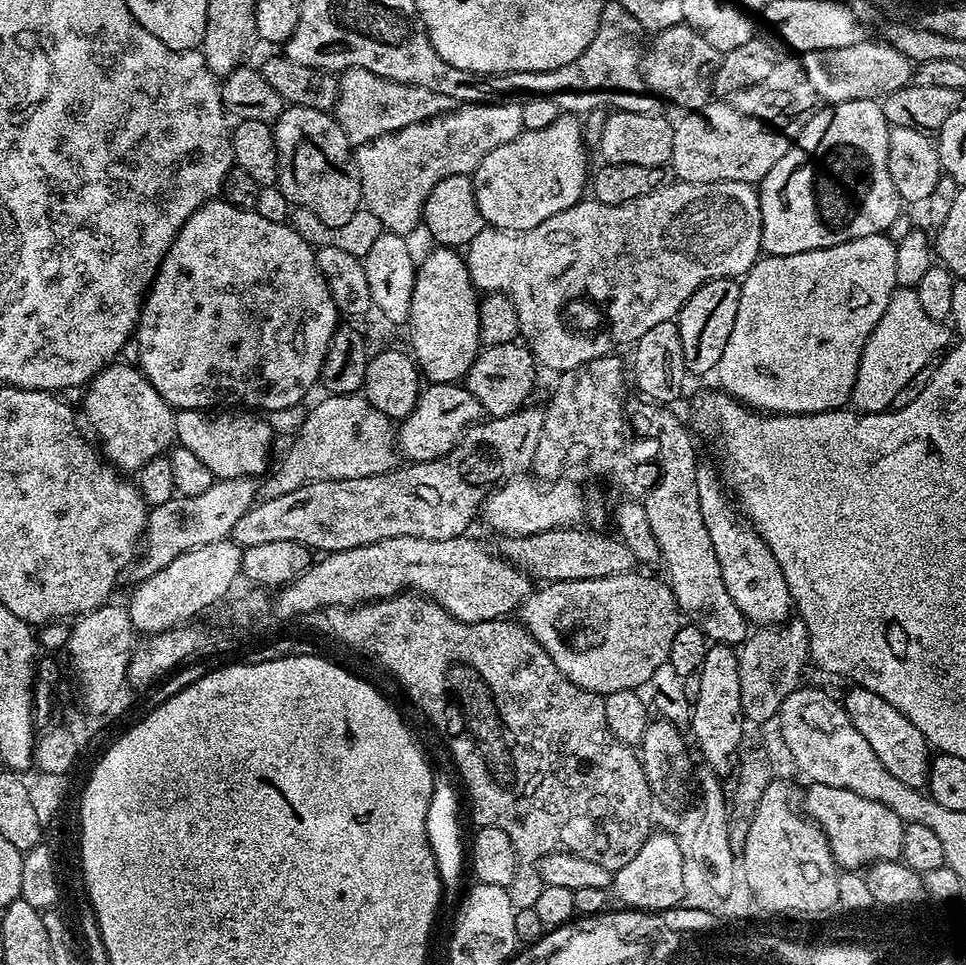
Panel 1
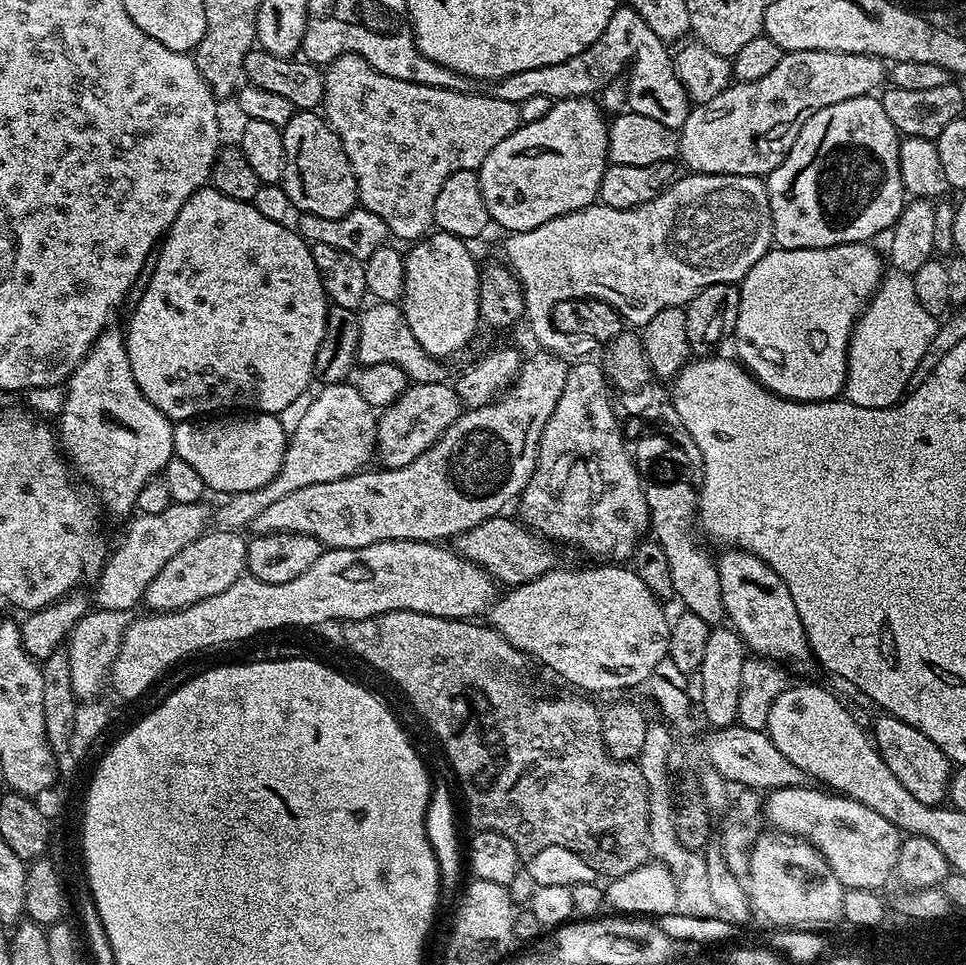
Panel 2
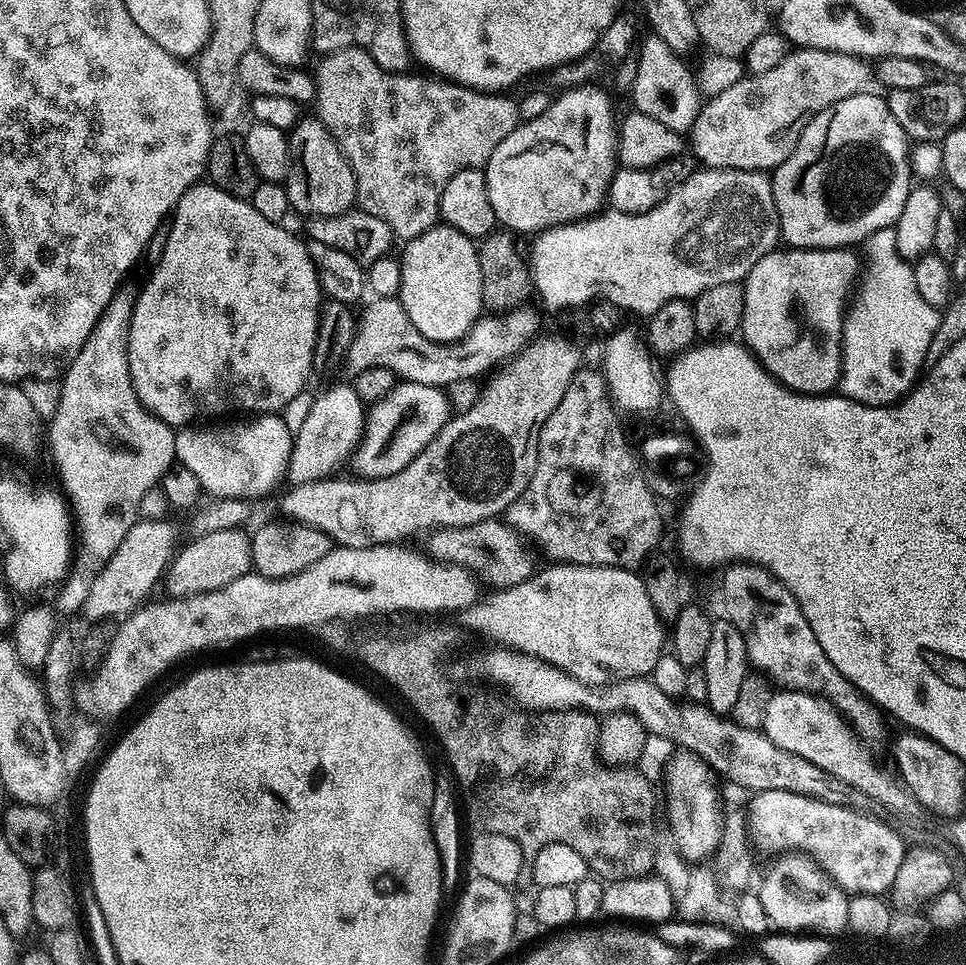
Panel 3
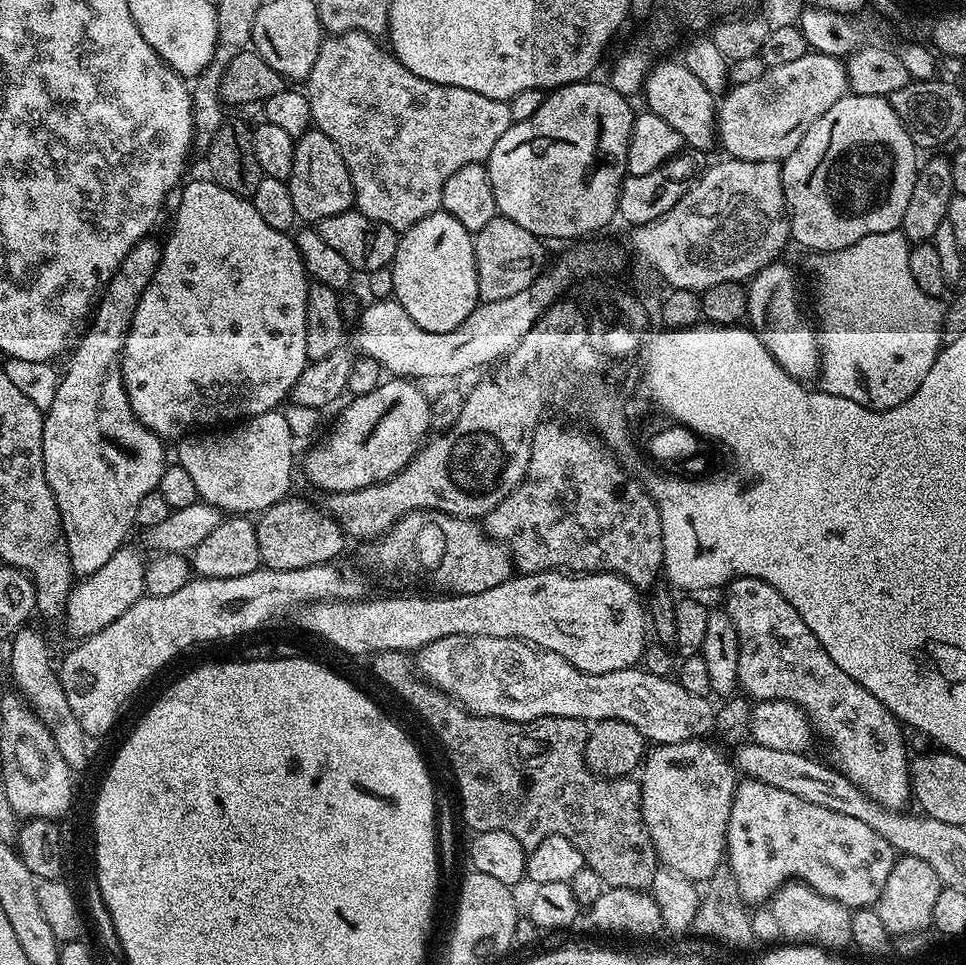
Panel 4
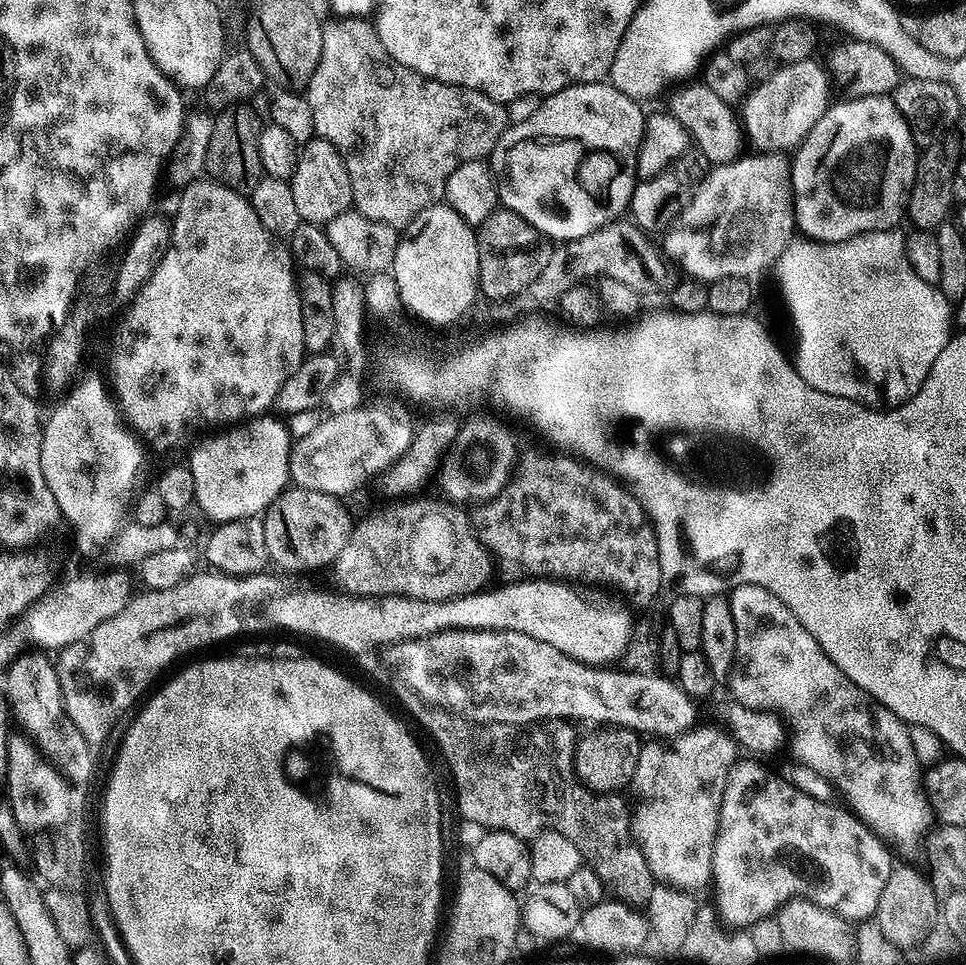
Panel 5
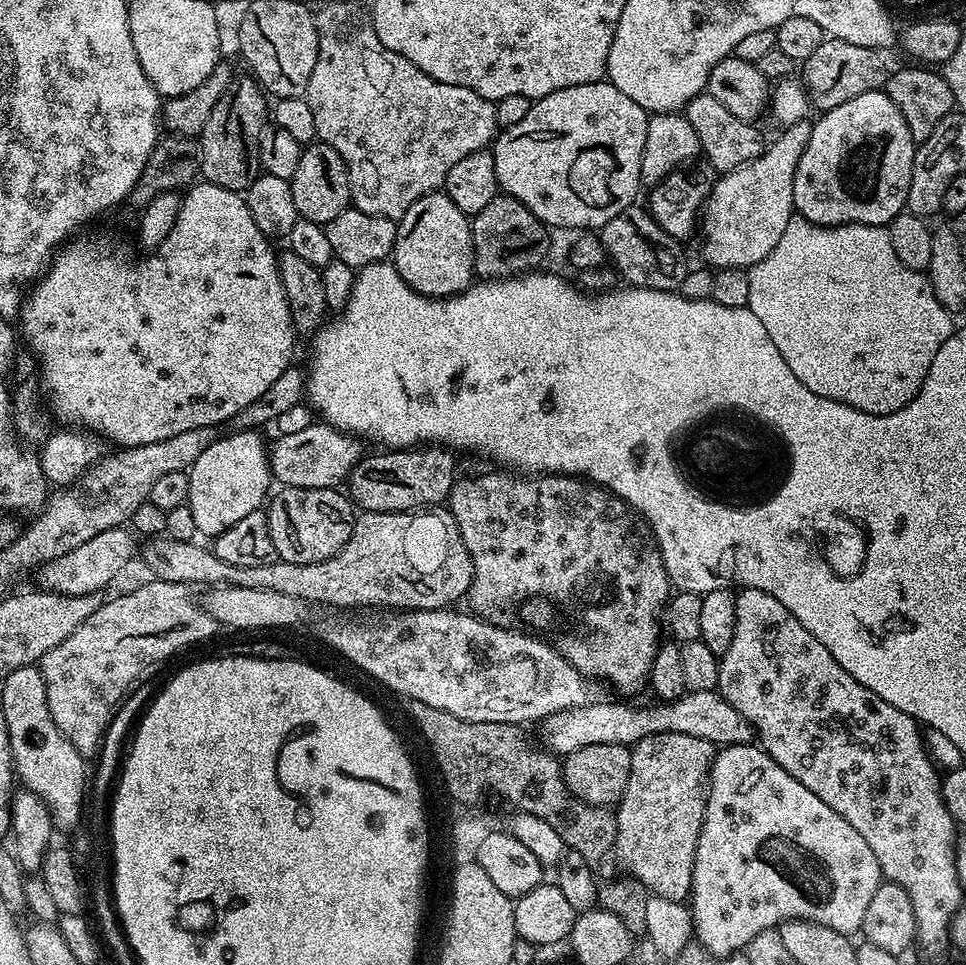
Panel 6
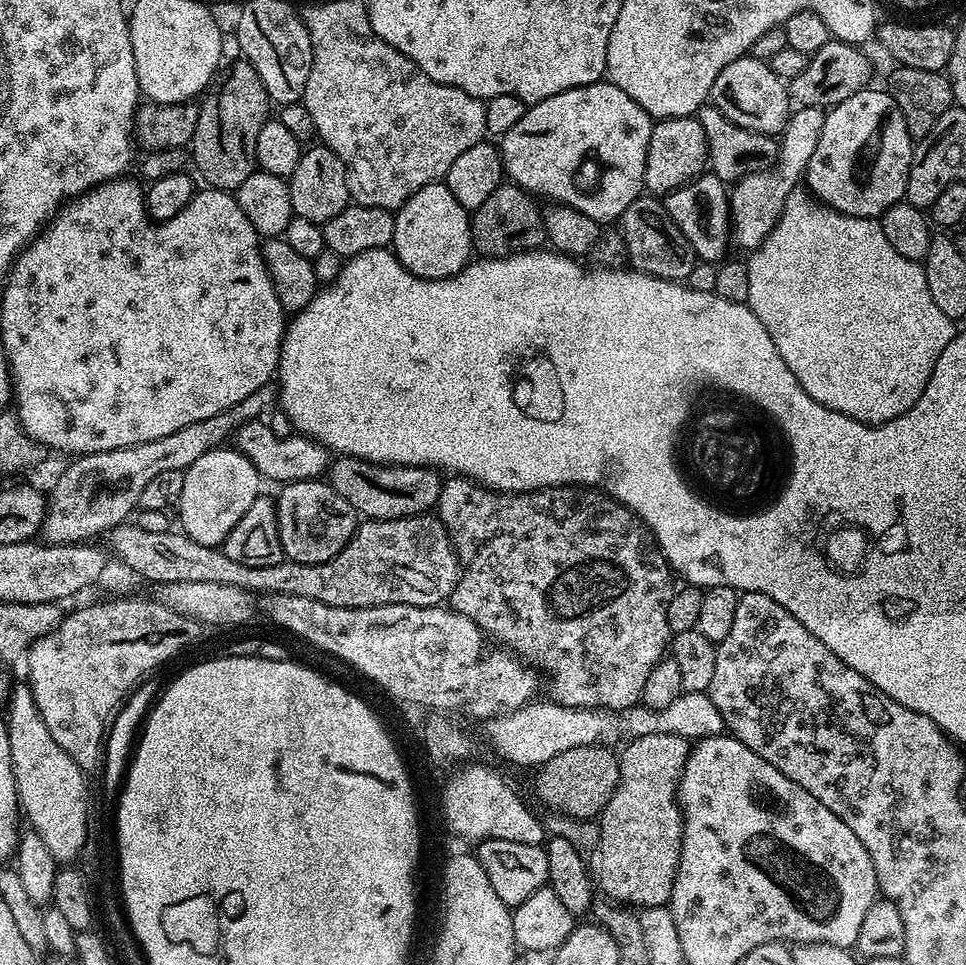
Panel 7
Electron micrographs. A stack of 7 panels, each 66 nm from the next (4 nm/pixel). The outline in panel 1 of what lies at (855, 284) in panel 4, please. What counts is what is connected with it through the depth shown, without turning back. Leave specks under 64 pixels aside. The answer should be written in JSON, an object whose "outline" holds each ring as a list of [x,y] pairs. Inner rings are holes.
{"outline":[[[897,287],[886,306],[886,312],[882,314],[882,318],[878,318],[878,326],[874,326],[874,330],[862,350],[851,403],[863,413],[889,411],[898,390],[902,390],[902,386],[906,386],[906,382],[910,382],[910,378],[914,378],[914,374],[918,374],[923,368],[929,367],[949,347],[948,326],[947,323],[929,318],[922,311],[916,289]]]}

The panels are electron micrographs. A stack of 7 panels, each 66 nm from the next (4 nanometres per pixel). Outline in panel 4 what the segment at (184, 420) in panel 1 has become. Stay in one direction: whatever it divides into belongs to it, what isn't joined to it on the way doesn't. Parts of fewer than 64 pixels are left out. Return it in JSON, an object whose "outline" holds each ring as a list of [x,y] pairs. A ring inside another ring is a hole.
{"outline":[[[273,410],[245,419],[229,428],[232,428],[229,432],[213,431],[216,432],[213,436],[196,436],[193,440],[181,439],[178,444],[178,463],[190,470],[190,478],[194,478],[194,486],[198,486],[198,497],[203,503],[211,504],[224,514],[259,514],[289,495],[294,445],[290,426],[287,425],[283,411]]]}

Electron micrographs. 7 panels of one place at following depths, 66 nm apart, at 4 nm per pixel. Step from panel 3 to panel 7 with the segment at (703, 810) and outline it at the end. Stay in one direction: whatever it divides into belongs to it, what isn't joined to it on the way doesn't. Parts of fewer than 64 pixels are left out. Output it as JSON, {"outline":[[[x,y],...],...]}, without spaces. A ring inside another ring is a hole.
{"outline":[[[646,734],[646,738],[634,738],[627,741],[623,745],[623,748],[624,753],[621,751],[618,756],[620,761],[618,786],[614,790],[610,802],[606,802],[606,806],[598,817],[600,825],[600,842],[598,845],[598,853],[600,852],[600,880],[598,876],[598,888],[599,891],[600,888],[604,891],[601,893],[607,899],[615,900],[625,906],[635,906],[640,910],[652,907],[665,907],[669,898],[672,897],[672,887],[674,886],[674,878],[676,877],[678,862],[680,861],[680,840],[684,836],[684,814],[680,811],[678,789],[680,787],[680,775],[684,772],[684,764],[688,761],[690,744],[687,739],[675,736],[674,734]]]}

